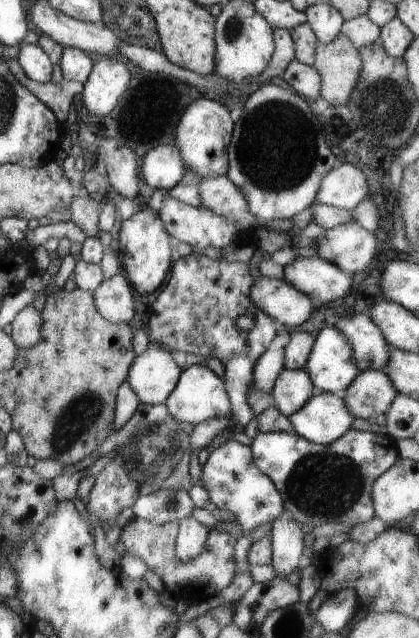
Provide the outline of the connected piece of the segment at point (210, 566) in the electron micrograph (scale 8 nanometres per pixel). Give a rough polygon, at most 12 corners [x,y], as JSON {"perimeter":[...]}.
{"perimeter":[[135,518],[127,553],[187,602],[211,599],[235,576],[236,539],[209,530],[203,553],[176,555],[178,521]]}

